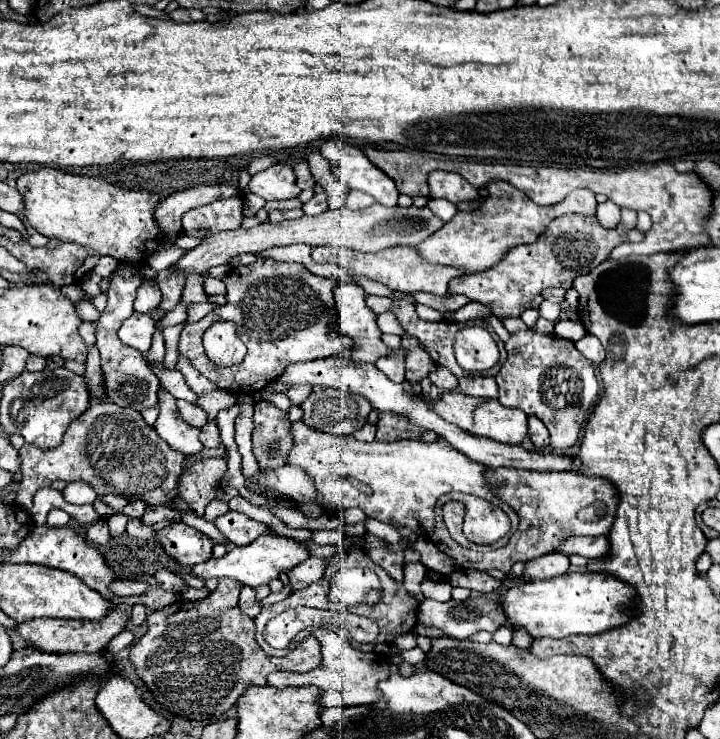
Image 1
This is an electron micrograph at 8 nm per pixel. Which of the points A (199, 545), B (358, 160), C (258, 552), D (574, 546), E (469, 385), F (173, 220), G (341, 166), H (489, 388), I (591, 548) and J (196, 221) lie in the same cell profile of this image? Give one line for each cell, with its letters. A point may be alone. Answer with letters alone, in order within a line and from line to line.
A
B G
C
D I
E H
F
J

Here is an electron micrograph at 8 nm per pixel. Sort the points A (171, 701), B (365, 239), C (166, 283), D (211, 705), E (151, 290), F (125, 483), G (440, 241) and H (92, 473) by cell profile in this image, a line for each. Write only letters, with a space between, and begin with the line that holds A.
A D
B
C
E
F H
G

